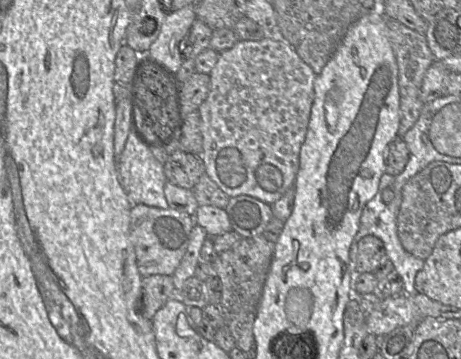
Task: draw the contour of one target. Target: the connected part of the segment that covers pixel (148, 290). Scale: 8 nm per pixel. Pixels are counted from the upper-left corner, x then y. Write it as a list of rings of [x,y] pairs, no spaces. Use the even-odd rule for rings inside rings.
[[[148,275],[142,277],[140,312],[152,320],[156,312],[170,299],[175,298],[176,289],[170,275]]]

